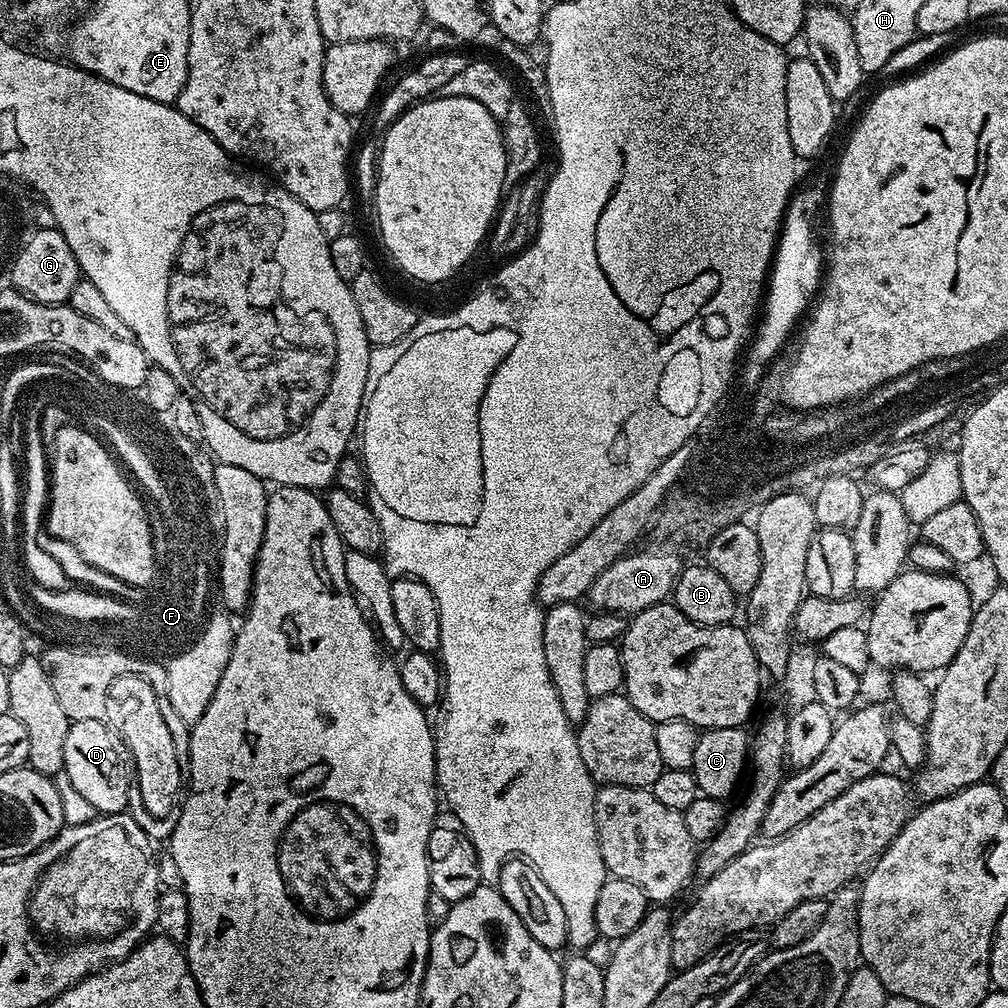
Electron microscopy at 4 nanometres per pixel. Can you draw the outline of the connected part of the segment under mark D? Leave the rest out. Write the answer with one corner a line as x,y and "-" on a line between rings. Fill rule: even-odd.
73,720
66,730
66,746
64,747
64,771
70,776
70,784
86,798
98,814
123,812
129,806
130,796
130,757
120,733
104,720

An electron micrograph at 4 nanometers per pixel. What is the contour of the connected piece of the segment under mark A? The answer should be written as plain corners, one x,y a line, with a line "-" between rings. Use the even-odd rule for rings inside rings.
639,550
625,553
591,584
586,593
597,611
609,611
617,614
635,614
642,609
663,603
672,593
668,588
672,574
676,570
676,560
664,554
641,554

